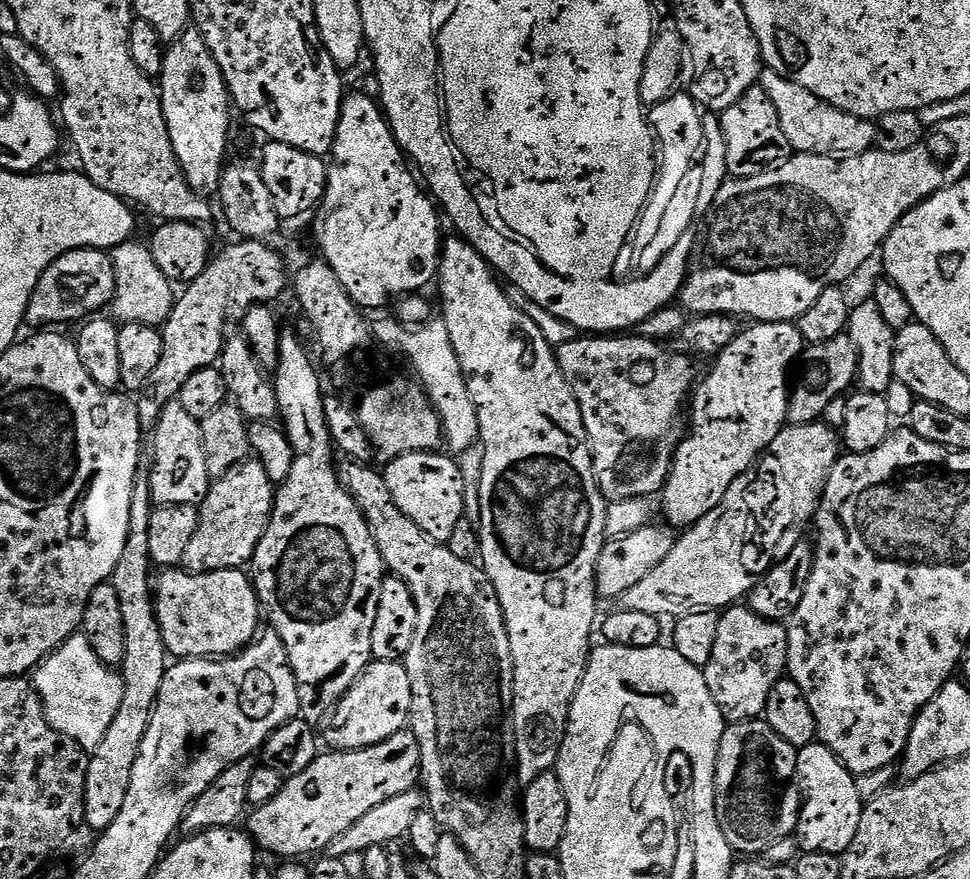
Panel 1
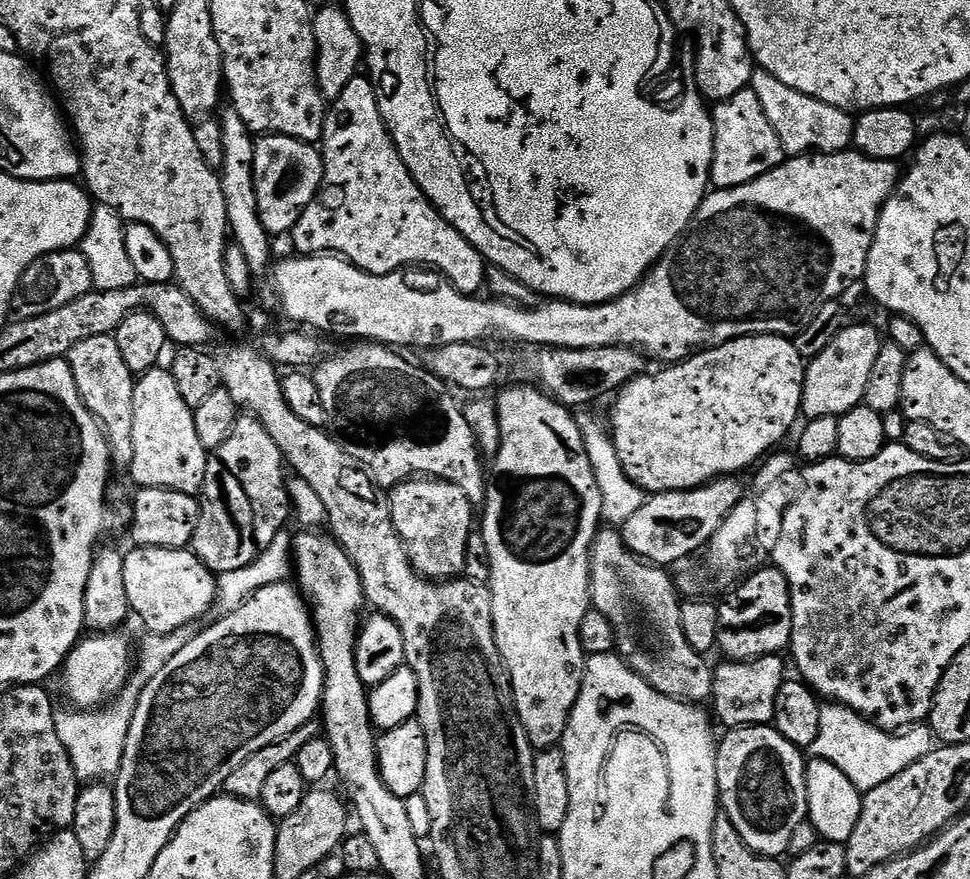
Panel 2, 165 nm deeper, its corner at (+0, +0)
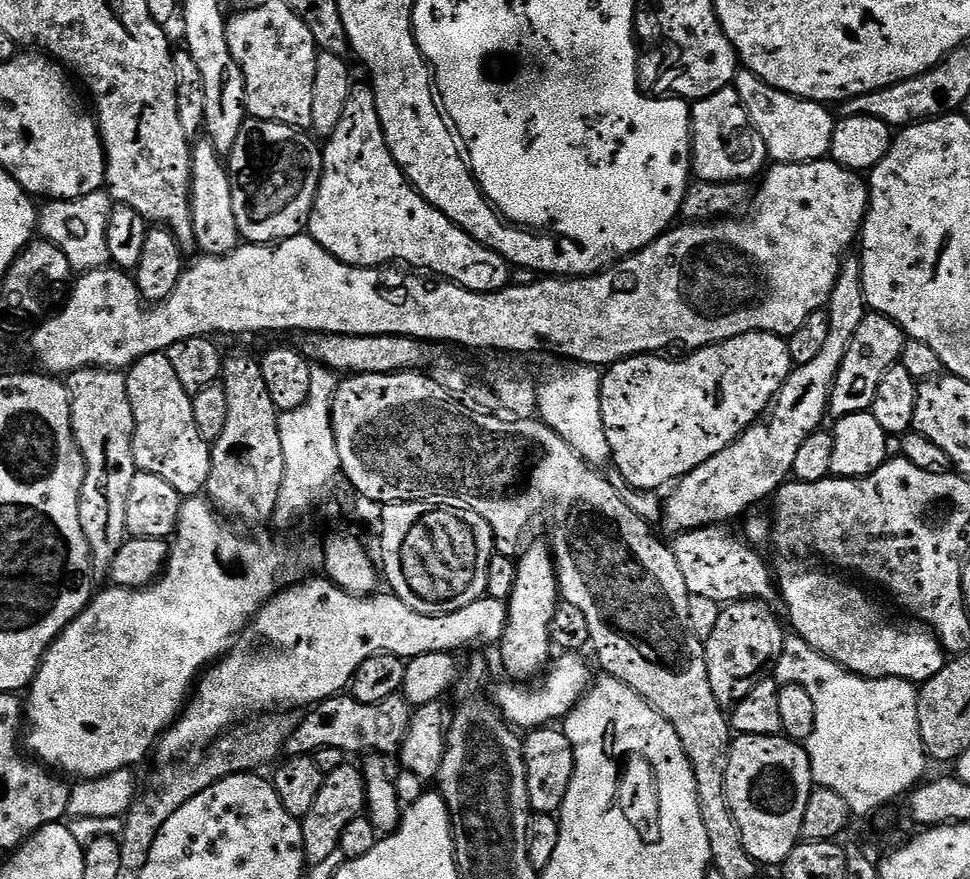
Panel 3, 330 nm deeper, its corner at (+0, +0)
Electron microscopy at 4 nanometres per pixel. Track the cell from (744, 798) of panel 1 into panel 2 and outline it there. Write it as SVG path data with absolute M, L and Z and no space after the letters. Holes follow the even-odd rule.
M772 726L733 728L723 734L724 740L722 736L716 750L719 807L728 815L730 822L734 822L734 830L742 834L742 842L746 842L750 850L754 850L759 856L783 857L798 824L809 819L805 753L782 738L782 734Z

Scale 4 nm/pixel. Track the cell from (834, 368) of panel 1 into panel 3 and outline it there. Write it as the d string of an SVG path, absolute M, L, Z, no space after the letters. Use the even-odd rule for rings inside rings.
M865 315L862 326L858 326L858 334L854 334L854 342L850 342L846 358L842 358L842 366L834 378L834 386L828 399L828 411L833 417L849 416L871 409L874 390L878 390L882 374L886 374L890 366L898 363L905 339L904 331L890 317Z

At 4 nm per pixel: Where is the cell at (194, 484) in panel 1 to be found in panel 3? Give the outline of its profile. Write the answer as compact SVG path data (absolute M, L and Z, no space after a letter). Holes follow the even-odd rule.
M163 352L146 354L127 369L126 375L130 406L134 410L132 453L137 472L162 478L178 490L181 498L201 495L210 478L212 450L209 441L198 434L192 397L182 390L182 382L178 382L174 366L170 366L170 358Z

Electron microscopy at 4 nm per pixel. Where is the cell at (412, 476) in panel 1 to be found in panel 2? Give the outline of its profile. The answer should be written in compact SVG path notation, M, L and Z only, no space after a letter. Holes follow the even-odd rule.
M413 478L405 480L397 488L391 489L392 521L396 532L408 548L408 556L412 567L422 576L427 576L433 582L455 580L464 576L464 568L468 565L468 539L471 538L473 501L458 486L445 480L431 478Z

